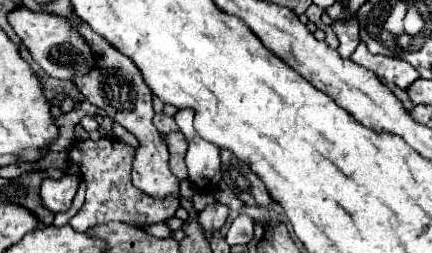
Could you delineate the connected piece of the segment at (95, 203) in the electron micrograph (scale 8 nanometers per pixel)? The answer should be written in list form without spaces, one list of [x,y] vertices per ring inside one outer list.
[[[100,137],[98,141],[84,139],[72,145],[70,159],[78,165],[80,179],[86,183],[86,201],[82,209],[70,219],[70,225],[76,231],[86,231],[88,227],[104,225],[108,221],[122,221],[130,225],[158,223],[174,217],[176,209],[180,207],[180,201],[174,197],[158,201],[132,185],[130,169],[134,159],[134,147],[124,141],[118,141],[114,137]]]

